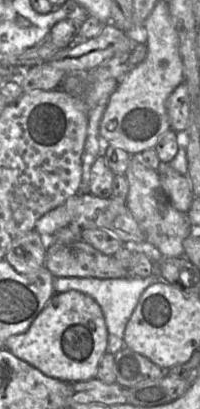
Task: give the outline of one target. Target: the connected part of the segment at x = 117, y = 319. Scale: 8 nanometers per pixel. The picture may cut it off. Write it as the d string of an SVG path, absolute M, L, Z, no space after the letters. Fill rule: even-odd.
M142 242L132 245L134 251L146 253L154 263L154 273L148 277L136 277L131 274L123 278L95 278L95 277L58 277L54 280L54 288L56 293L66 292L69 290L80 291L92 297L101 307L105 324L108 331L107 352L111 354L117 353L124 347L124 331L126 325L137 306L139 298L144 290L159 280L158 263L162 255L150 243Z

